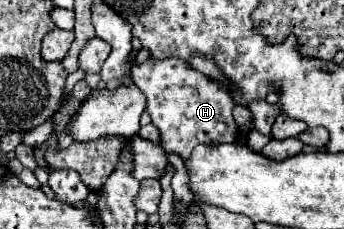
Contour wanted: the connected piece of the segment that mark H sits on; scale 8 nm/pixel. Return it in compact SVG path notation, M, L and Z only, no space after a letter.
M149 58L143 64L133 64L131 78L147 96L147 112L153 126L159 128L161 148L165 152L173 152L187 160L191 150L199 144L217 146L237 140L239 126L233 120L233 108L237 106L235 100L219 82L199 74L189 66L189 62L183 62L183 58Z

